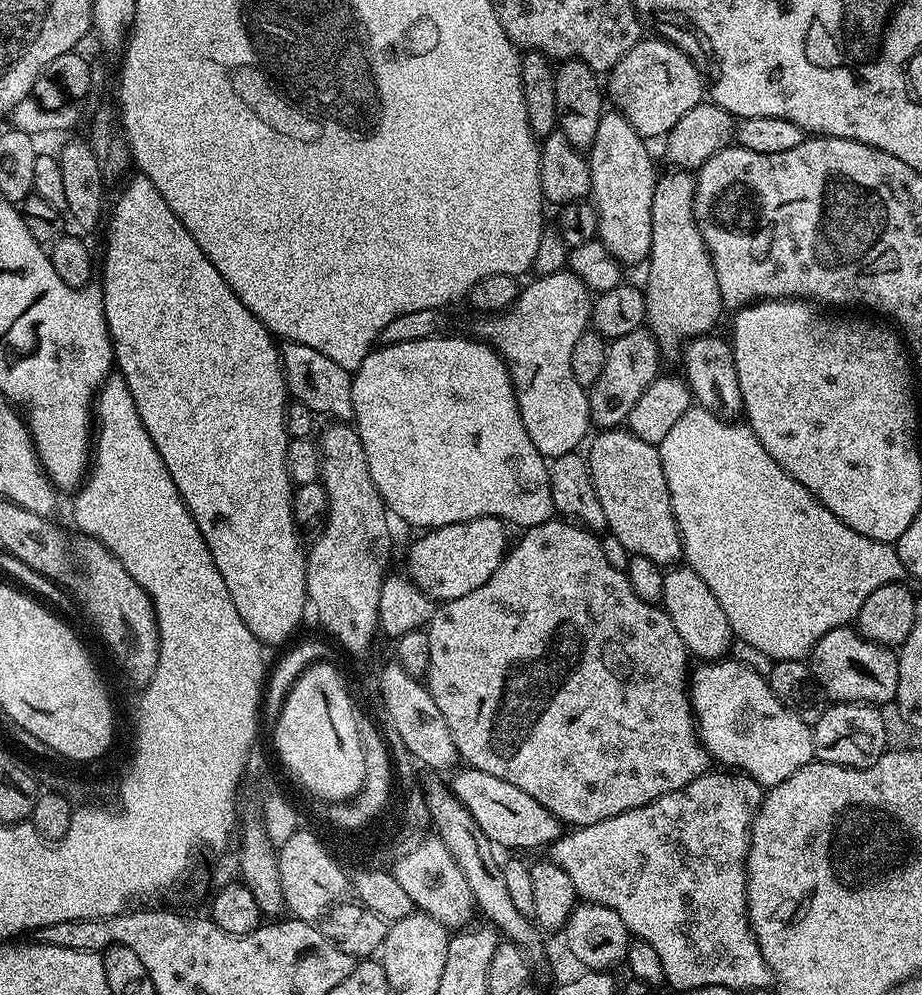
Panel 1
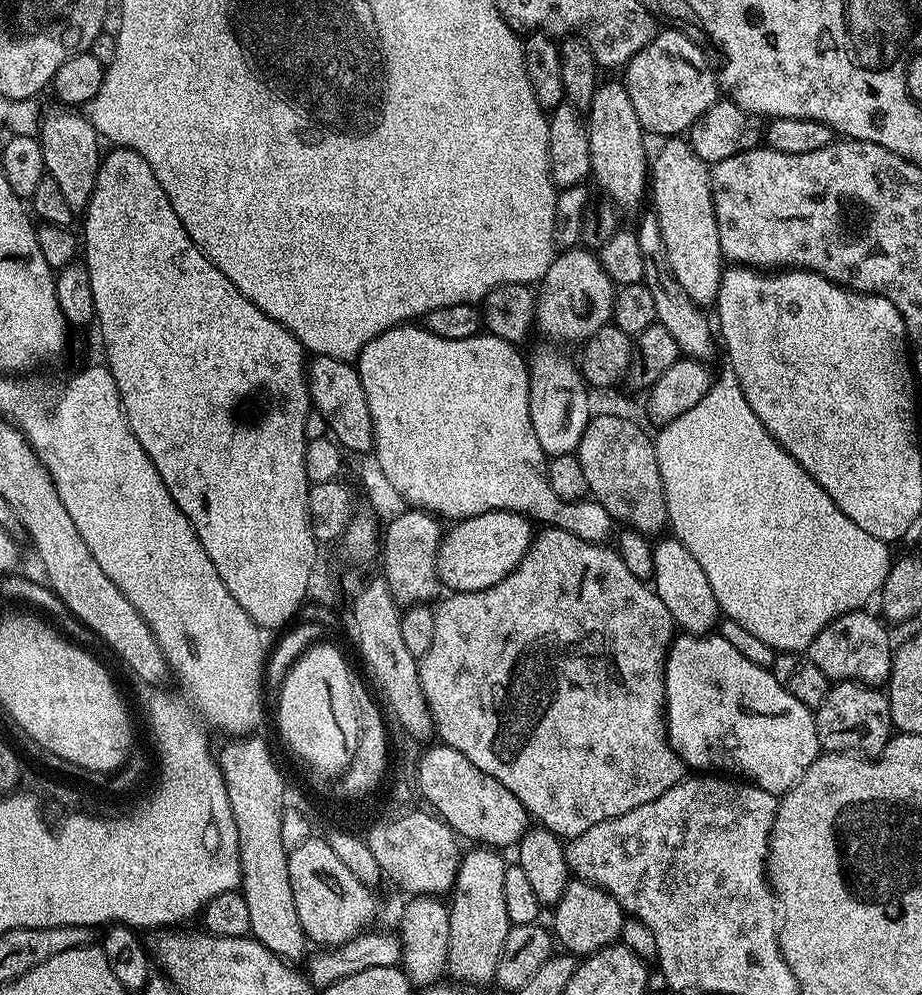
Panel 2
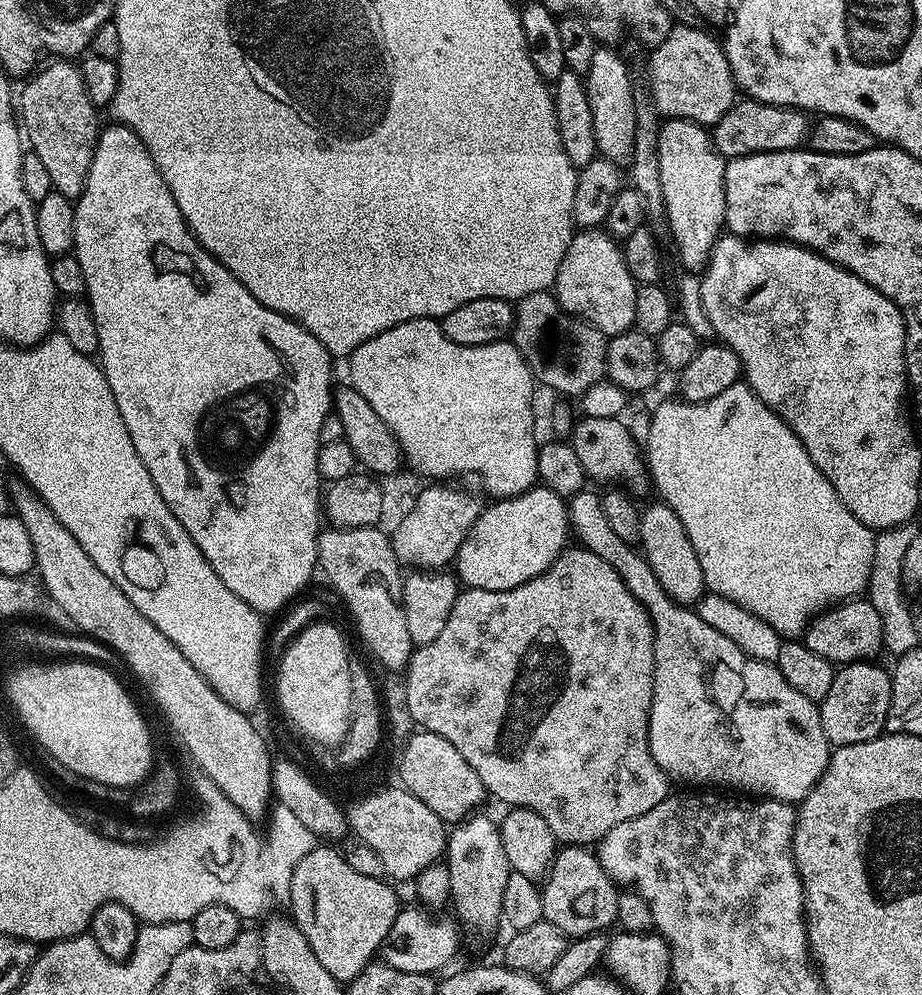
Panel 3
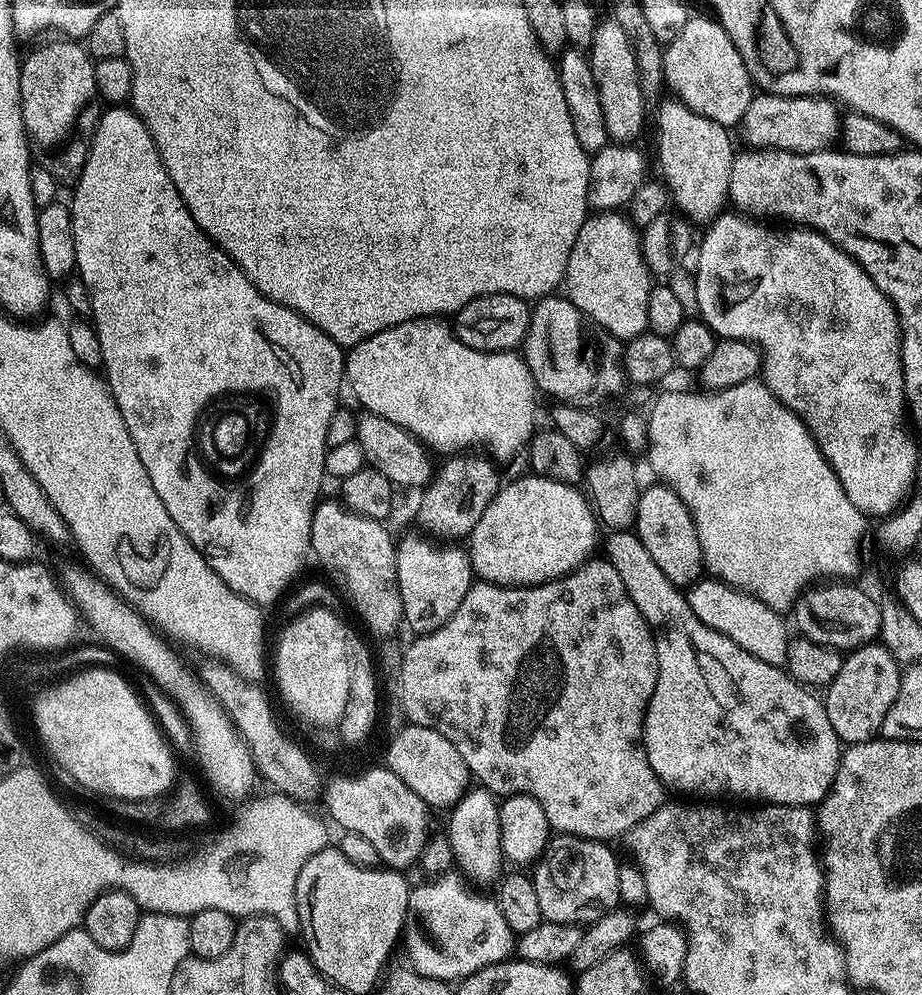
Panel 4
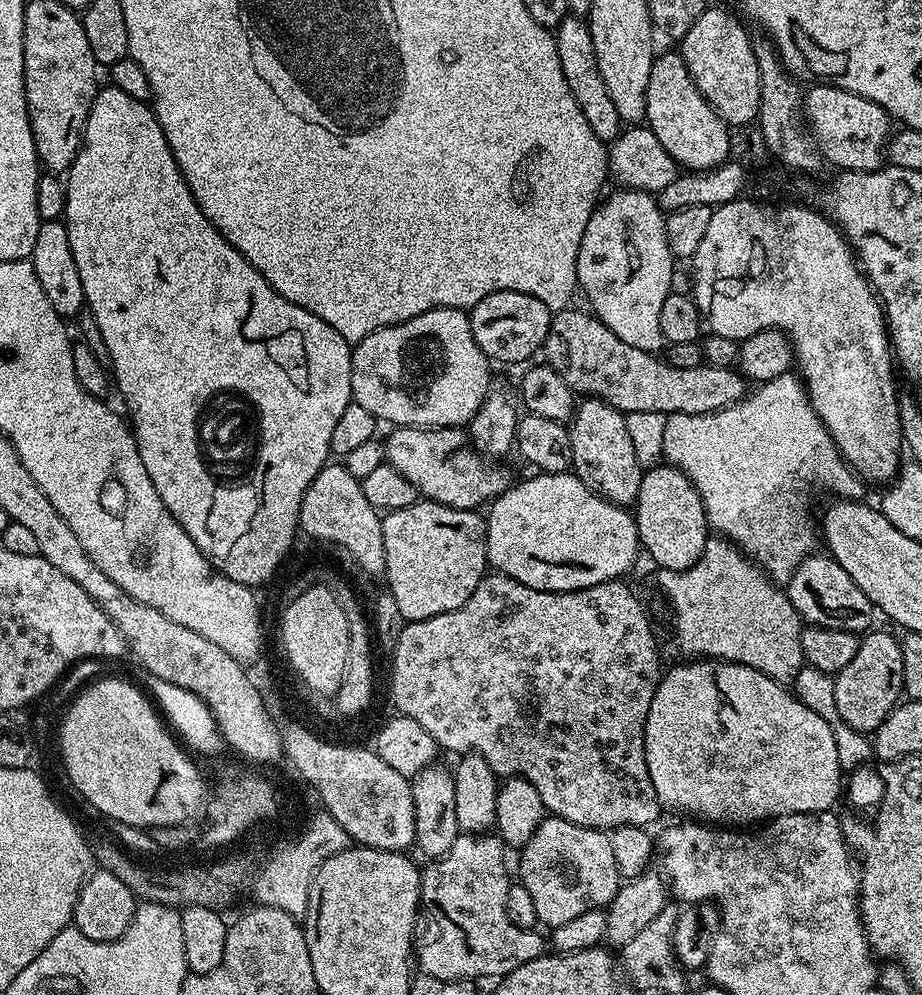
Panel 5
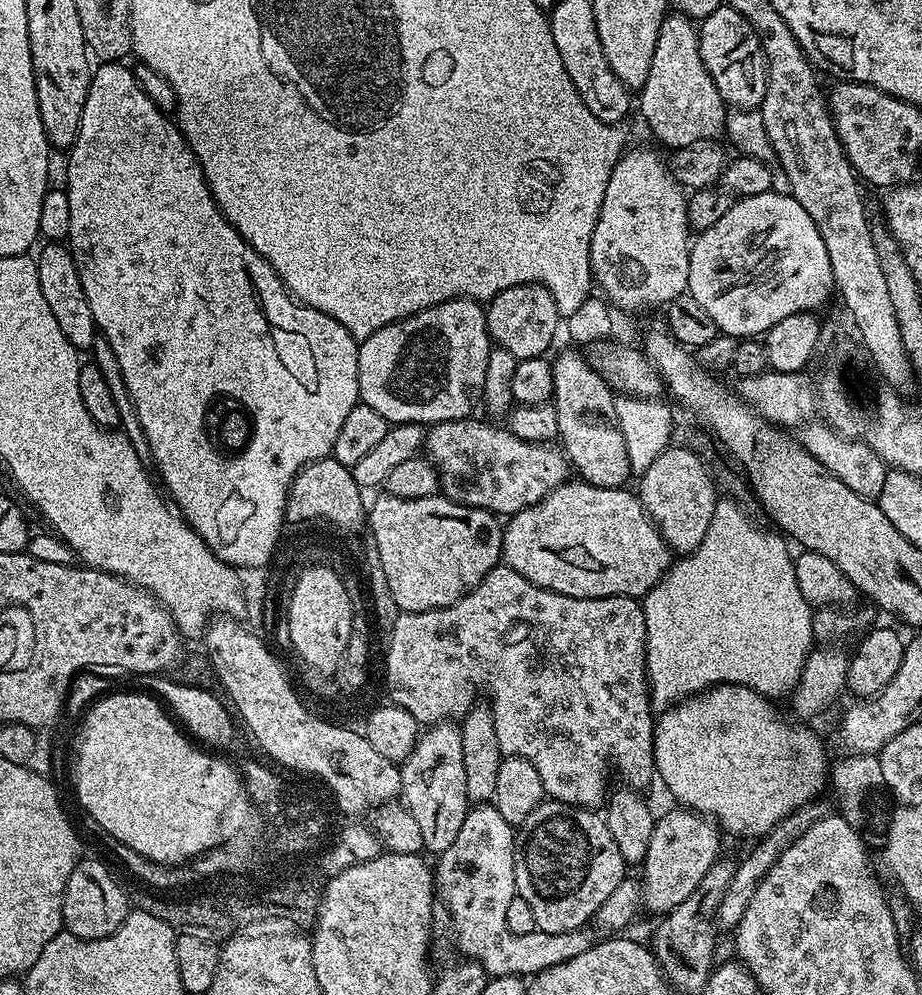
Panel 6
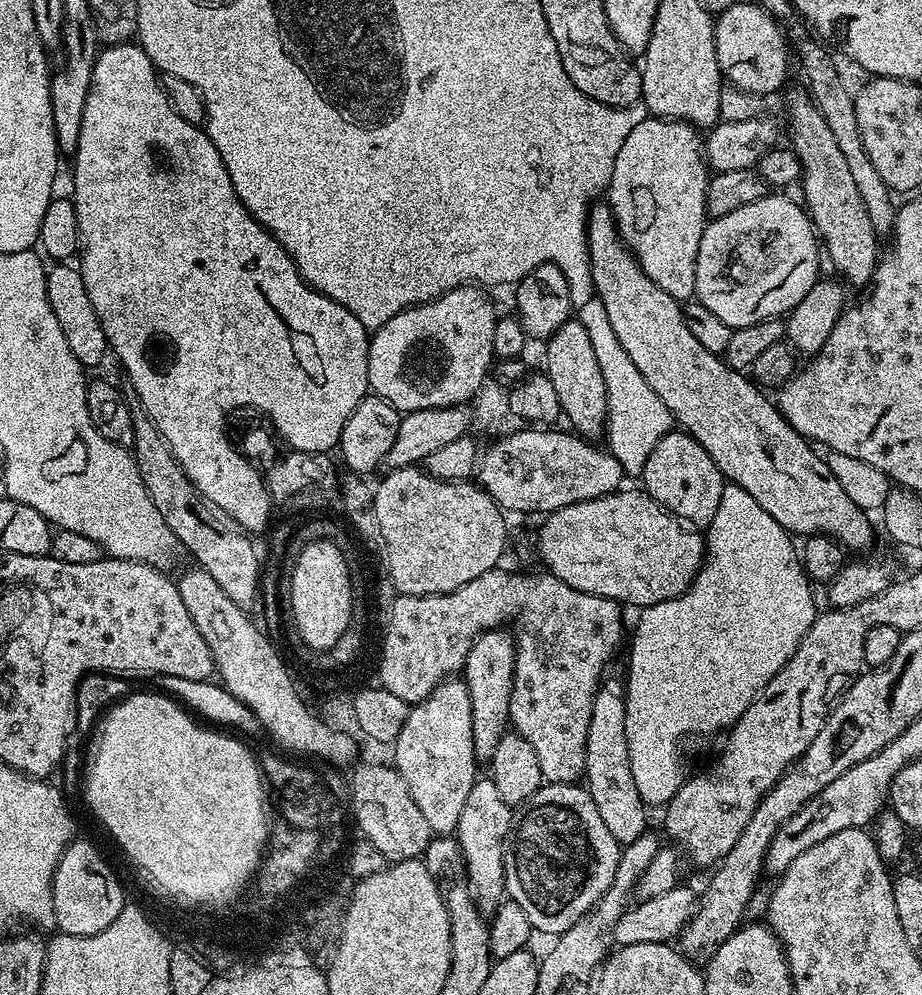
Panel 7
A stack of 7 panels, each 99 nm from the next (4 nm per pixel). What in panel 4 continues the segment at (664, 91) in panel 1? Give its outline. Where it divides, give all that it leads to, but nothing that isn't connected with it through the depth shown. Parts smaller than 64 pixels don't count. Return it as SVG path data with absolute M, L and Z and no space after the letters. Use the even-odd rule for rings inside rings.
M689 15L686 26L673 40L667 41L664 50L664 83L675 99L683 102L694 114L710 118L723 128L735 129L743 121L746 106L754 95L752 75L742 62L742 54L734 46L730 34L711 15Z

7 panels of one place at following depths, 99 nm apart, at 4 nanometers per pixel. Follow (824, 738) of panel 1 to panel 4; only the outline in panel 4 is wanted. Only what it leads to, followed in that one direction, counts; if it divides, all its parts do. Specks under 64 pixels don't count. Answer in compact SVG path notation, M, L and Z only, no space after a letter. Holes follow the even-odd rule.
M880 642L863 644L844 656L838 678L828 684L822 696L826 718L830 718L841 745L861 744L880 736L882 722L894 706L894 698L898 698L901 675L902 665Z

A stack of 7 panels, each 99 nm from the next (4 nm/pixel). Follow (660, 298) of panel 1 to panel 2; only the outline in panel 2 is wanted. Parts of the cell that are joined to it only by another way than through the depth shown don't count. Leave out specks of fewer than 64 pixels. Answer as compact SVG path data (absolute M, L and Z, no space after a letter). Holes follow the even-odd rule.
M668 138L650 160L650 200L651 211L656 213L658 226L662 226L662 242L666 245L666 255L674 278L678 278L682 290L692 301L701 306L712 306L720 289L722 265L725 263L722 246L718 238L718 222L714 218L714 198L712 197L712 174L710 165L698 154L694 154L691 144L684 138Z

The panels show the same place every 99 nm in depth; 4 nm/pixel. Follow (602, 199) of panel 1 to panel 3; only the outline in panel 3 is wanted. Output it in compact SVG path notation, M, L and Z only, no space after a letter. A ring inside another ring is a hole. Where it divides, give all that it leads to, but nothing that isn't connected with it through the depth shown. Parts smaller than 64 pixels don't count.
M612 46L597 47L590 70L586 73L590 114L594 114L594 142L597 153L603 159L623 165L634 150L634 83L633 73L628 73L628 64Z

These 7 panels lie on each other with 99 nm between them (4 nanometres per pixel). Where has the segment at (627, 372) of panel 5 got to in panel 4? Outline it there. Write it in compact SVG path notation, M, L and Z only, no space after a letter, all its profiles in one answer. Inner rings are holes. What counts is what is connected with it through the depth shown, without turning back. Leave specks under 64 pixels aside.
M553 294L535 301L522 355L543 395L545 392L561 404L596 410L626 385L624 344L616 340L619 339L613 333L597 328L563 295Z

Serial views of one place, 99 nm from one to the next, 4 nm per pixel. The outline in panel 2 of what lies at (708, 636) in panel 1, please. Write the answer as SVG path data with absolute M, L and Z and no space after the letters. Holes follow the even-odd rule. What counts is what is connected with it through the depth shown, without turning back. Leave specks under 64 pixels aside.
M657 539L652 544L654 570L651 583L654 585L654 591L658 598L662 598L666 610L670 610L672 623L677 629L694 636L711 633L722 616L718 598L714 598L714 590L710 590L710 582L702 571L702 566L698 566L694 554L690 554L690 550L686 550L680 540L667 539Z

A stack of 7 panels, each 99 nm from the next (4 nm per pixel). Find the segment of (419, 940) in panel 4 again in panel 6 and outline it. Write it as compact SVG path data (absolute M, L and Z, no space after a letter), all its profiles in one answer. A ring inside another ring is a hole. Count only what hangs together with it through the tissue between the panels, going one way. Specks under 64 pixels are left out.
M480 802L469 807L466 822L462 822L462 830L458 830L458 838L454 838L450 850L439 853L437 860L440 861L434 864L434 892L452 919L456 944L465 952L465 957L481 964L489 977L531 978L550 966L558 966L578 954L586 954L594 943L593 933L587 927L562 934L537 930L518 936L506 926L510 898L517 896L515 853L516 832L513 824L498 814L491 802Z

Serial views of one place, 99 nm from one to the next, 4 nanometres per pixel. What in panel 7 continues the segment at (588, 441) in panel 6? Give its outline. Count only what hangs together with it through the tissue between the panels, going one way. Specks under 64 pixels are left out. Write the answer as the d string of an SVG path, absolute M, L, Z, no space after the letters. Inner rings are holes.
M569 318L553 336L548 337L546 347L548 353L544 356L543 367L558 394L563 419L572 423L570 428L573 433L585 438L603 437L608 423L606 385L586 328L576 318Z

